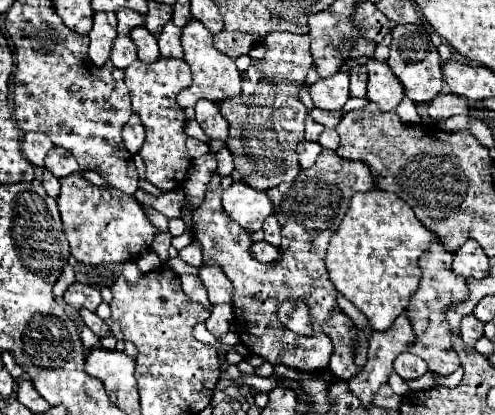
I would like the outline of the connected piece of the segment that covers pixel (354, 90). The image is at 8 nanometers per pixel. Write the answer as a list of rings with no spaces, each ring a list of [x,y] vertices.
[[[353,66],[349,78],[351,78],[351,96],[363,98],[367,92],[367,66]]]

